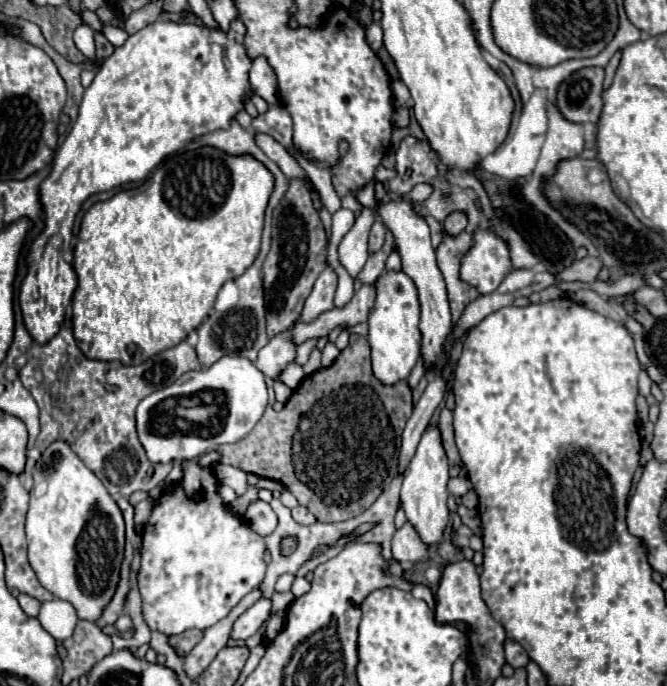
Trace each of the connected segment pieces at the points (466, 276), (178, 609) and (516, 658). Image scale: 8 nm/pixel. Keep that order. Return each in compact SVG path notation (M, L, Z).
M477 228L473 240L473 248L461 262L461 278L467 282L479 282L481 294L495 292L503 276L511 270L507 246L497 234L491 234L485 228Z
M183 462L183 468L183 480L175 486L175 490L171 488L161 496L147 522L147 530L143 530L141 572L137 576L145 620L151 630L159 630L165 636L181 634L189 628L205 630L223 620L245 594L263 582L267 570L263 560L263 536L253 532L245 520L227 510L227 504L219 498L219 480L215 474L209 468L197 466L197 462Z
M513 640L505 642L505 658L507 658L507 664L513 668L525 668L529 662L527 652Z

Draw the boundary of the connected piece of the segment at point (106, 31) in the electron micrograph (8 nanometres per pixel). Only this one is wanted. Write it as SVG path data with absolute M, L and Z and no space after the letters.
M104 25L102 32L114 47L121 46L128 38L125 29L117 26Z

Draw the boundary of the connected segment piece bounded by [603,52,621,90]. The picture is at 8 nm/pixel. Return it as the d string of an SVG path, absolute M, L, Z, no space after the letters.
M615 52L615 56L613 56L613 58L609 60L609 64L605 66L605 82L603 82L605 90L611 86L611 80L613 80L613 76L615 76L617 64L619 64L619 58L621 58L621 52Z

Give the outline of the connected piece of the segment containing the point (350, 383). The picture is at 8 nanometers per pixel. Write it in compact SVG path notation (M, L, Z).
M351 334L349 346L337 360L329 368L307 376L281 412L263 414L243 440L219 446L219 464L281 482L319 522L343 522L363 514L397 474L401 432L413 410L407 382L401 380L395 386L383 386L371 372L369 354L371 348L367 340Z

